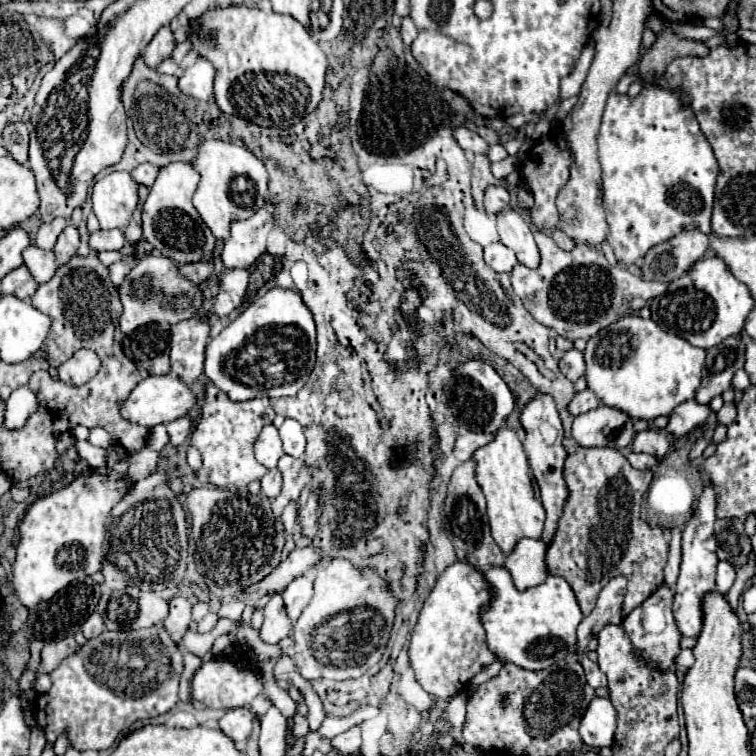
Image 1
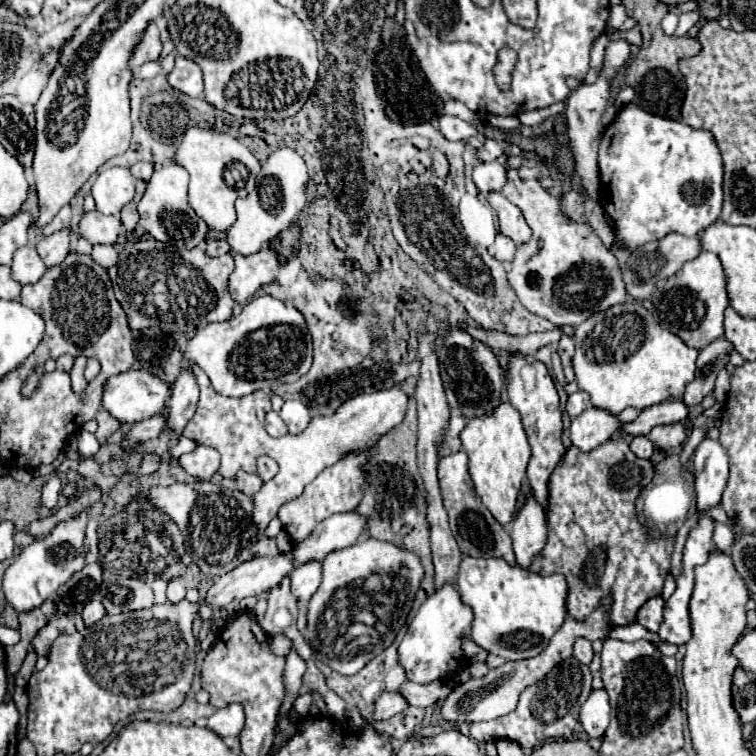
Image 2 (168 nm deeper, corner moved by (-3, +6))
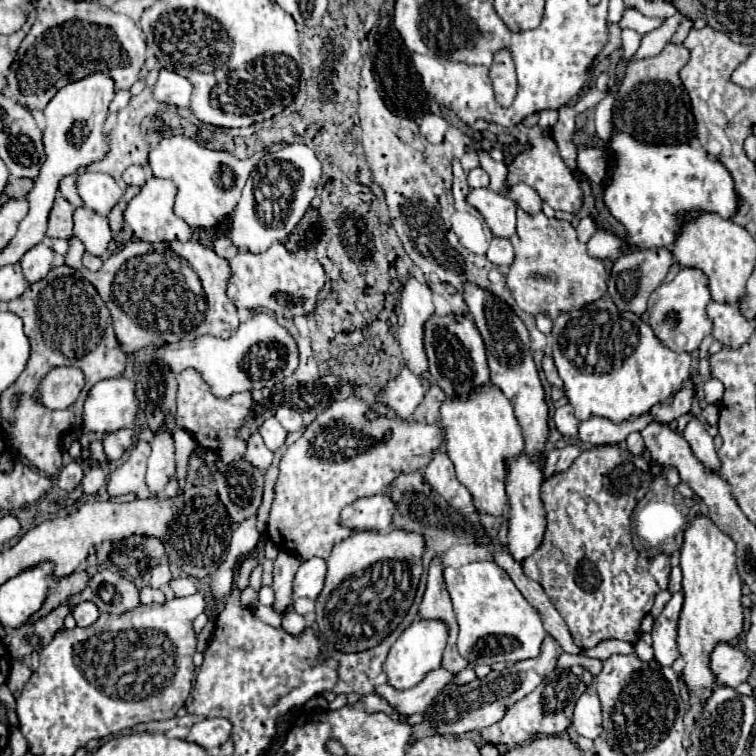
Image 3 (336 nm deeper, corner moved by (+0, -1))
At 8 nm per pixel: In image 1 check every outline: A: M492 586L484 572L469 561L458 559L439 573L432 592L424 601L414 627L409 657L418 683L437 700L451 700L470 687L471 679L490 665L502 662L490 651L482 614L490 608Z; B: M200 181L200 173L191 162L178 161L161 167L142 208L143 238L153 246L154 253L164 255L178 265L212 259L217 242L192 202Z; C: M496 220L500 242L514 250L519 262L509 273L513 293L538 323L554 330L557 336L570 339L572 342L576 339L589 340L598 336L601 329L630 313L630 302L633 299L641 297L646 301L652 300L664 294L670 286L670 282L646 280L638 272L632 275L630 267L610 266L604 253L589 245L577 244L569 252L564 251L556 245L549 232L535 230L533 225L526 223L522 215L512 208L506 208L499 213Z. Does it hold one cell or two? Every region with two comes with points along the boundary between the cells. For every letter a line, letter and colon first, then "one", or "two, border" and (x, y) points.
A: one
B: one
C: two, border (535, 230), (533, 236), (540, 256), (539, 264), (535, 268), (519, 264)

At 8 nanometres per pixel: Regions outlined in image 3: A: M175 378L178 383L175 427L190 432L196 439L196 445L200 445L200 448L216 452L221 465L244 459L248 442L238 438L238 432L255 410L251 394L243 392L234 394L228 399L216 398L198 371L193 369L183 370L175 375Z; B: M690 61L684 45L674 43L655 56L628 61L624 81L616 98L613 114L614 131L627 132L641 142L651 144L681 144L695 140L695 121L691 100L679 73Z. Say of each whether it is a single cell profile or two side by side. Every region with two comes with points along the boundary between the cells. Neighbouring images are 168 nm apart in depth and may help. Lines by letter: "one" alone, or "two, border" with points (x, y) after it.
A: one
B: one

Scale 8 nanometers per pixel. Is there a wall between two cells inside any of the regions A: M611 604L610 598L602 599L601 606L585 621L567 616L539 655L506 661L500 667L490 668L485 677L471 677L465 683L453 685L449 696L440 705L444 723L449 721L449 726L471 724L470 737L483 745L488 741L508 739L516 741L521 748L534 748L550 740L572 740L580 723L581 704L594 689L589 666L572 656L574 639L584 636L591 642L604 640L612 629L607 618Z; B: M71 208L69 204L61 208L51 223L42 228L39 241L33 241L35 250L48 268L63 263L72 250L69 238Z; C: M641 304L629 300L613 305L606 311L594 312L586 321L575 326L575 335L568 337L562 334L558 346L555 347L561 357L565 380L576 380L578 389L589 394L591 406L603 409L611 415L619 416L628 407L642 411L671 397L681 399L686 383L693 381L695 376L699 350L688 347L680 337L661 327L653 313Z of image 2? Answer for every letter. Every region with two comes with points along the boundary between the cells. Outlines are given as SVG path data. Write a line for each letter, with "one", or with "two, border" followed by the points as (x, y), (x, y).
A: two, border (572, 656), (530, 684), (519, 695), (513, 710), (497, 718), (471, 724)
B: two, border (68, 230), (64, 228), (48, 235), (40, 235)
C: two, border (572, 337), (574, 350), (571, 357), (571, 365), (576, 379)

